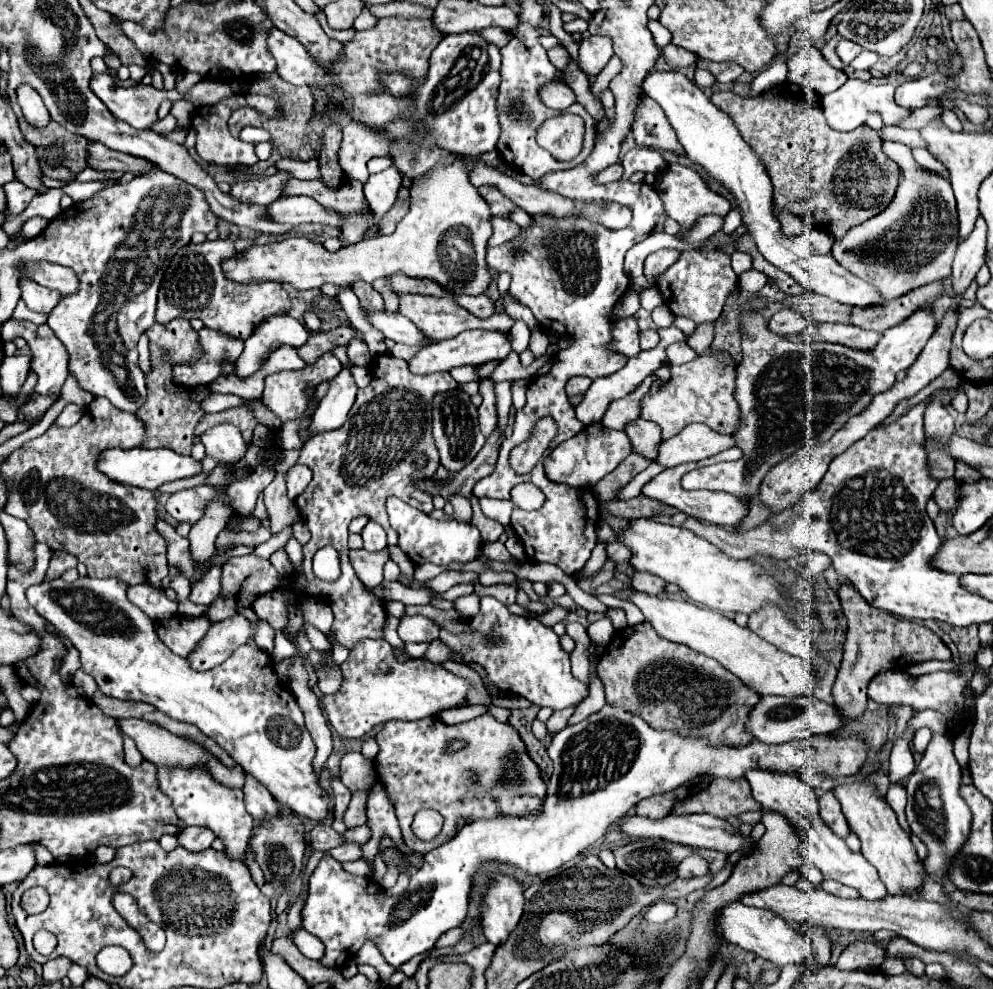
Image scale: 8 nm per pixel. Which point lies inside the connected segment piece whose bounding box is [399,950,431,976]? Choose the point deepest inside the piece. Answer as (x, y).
(409, 968)

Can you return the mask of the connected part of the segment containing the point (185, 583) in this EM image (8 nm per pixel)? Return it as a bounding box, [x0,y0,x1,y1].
[169,574,191,602]

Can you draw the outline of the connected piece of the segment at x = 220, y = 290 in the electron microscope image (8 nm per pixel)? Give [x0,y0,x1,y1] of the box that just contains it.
[157,240,291,340]

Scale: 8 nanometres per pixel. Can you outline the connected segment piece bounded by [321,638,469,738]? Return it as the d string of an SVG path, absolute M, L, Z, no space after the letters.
M359 640L349 652L349 658L341 664L343 684L337 694L325 694L321 704L327 722L343 738L363 738L377 724L389 720L421 720L435 716L437 710L457 706L469 690L469 684L447 672L441 664L433 664L425 658L399 662L393 656L393 648L387 640Z

